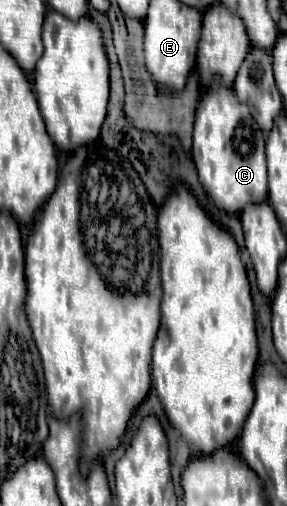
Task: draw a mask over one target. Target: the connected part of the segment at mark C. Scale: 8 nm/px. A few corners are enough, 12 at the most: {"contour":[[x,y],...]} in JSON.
{"contour":[[231,88],[201,94],[191,154],[229,216],[267,200],[265,138]]}

